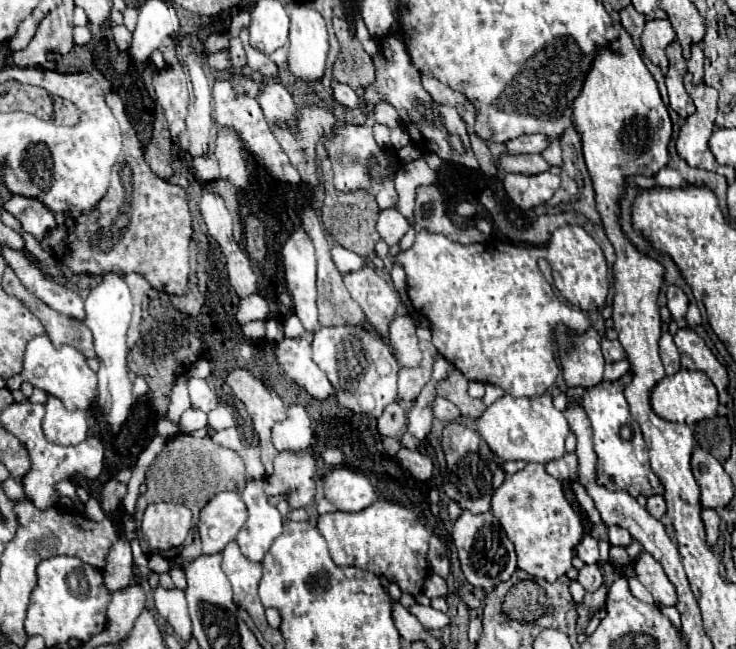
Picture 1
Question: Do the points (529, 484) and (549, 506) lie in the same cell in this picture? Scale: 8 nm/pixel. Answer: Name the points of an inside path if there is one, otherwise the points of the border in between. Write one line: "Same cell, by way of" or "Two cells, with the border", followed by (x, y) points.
Same cell, by way of (541, 495)

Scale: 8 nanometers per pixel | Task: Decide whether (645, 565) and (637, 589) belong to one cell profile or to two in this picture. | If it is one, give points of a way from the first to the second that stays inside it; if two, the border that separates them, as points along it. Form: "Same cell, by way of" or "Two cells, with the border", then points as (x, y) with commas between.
Two cells, with the border (636, 576), (636, 578), (645, 586), (645, 589), (647, 589), (647, 591), (649, 591), (649, 593), (651, 593), (651, 595), (656, 599), (657, 604)

